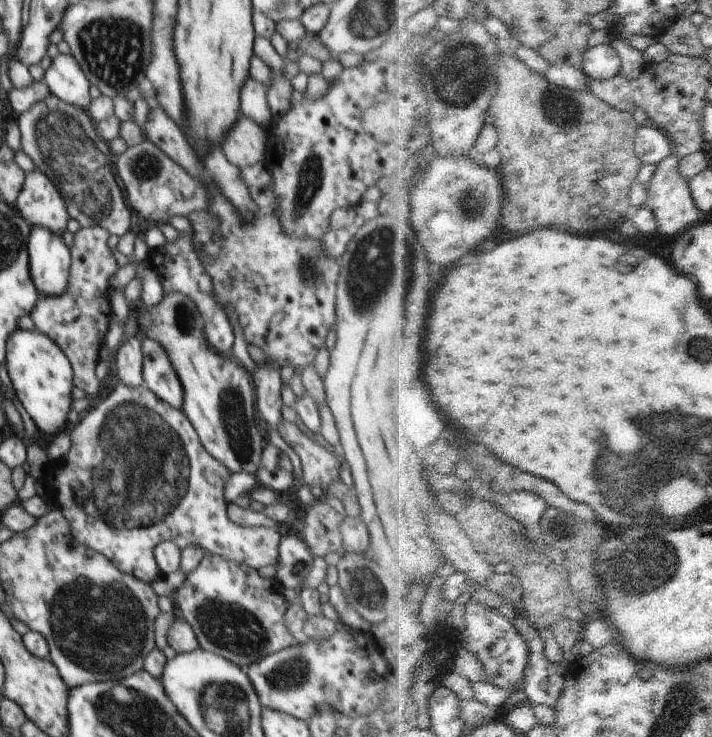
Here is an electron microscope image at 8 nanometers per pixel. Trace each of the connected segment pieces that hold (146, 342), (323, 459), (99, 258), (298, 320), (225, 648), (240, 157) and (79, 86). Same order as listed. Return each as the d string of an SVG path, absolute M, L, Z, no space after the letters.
M141 338L144 385L164 402L177 409L183 408L183 388L166 354L155 340Z
M282 419L277 426L284 442L300 457L302 482L309 486L319 486L326 494L328 486L340 478L342 452L336 453L314 442L310 436L298 429L295 422Z
M101 226L82 227L73 236L73 247L71 250L71 265L69 276L69 288L64 294L57 297L44 297L39 294L39 299L34 310L31 310L29 316L34 321L36 329L40 333L49 336L64 354L69 358L73 370L73 384L82 388L88 394L98 394L101 389L100 381L96 377L96 365L99 362L100 348L105 346L106 332L108 332L108 322L110 322L110 276L120 268L115 261L112 251L108 247L109 232Z
M212 192L212 212L220 216L222 226L220 236L207 243L198 256L211 276L215 297L227 309L232 304L238 311L247 343L253 342L262 349L270 359L283 368L295 366L302 370L314 361L318 350L325 345L328 330L335 326L337 306L337 282L339 279L338 260L329 257L320 241L299 239L283 232L277 216L272 211L261 210L248 224L238 224L240 216L229 200L222 198L218 192Z
M206 552L200 564L187 574L186 581L175 592L178 593L176 606L196 633L201 648L236 663L243 670L256 661L298 644L286 626L285 614L290 602L282 594L282 589L274 580L263 578L248 565Z
M240 118L234 130L230 130L230 134L226 136L222 150L228 156L230 164L238 168L254 166L265 160L266 141L266 129L246 118Z
M61 53L52 58L43 78L52 95L74 106L86 110L93 101L90 94L91 82L72 55Z

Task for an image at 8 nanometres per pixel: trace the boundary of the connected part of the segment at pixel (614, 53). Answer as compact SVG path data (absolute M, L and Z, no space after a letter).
M613 43L596 45L586 53L582 69L592 80L614 78L622 72L622 55Z

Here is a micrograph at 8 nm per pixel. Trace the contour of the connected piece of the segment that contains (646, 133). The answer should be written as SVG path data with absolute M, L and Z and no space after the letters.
M650 122L639 130L636 148L645 164L658 166L675 151L664 132Z

